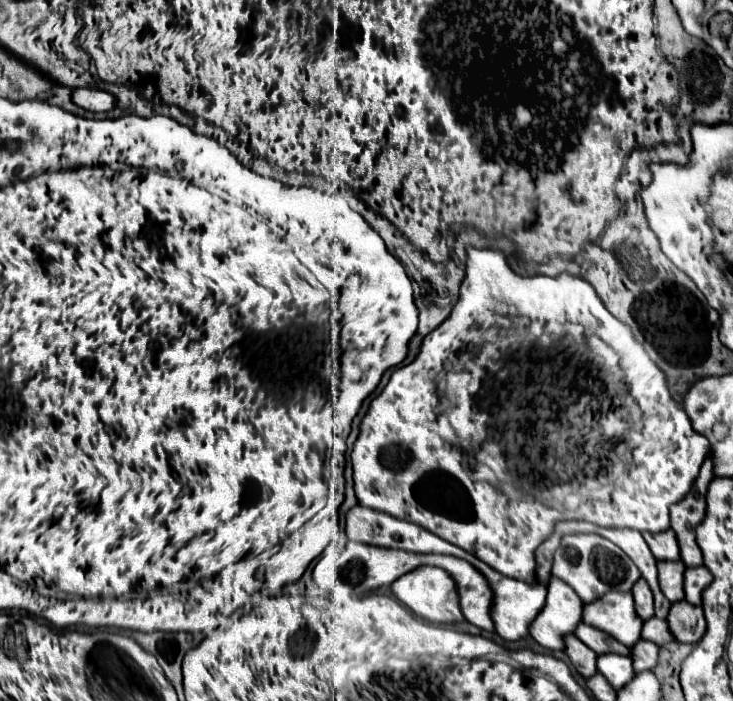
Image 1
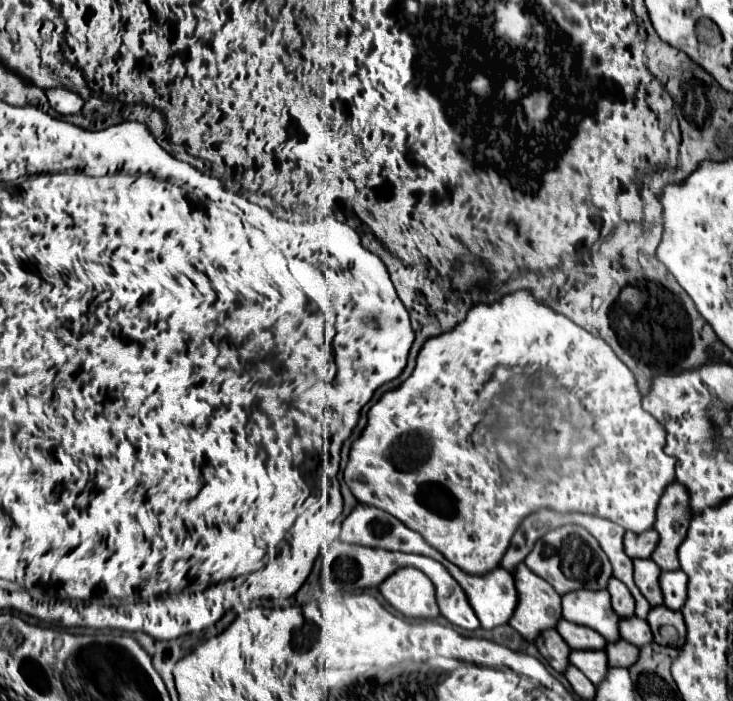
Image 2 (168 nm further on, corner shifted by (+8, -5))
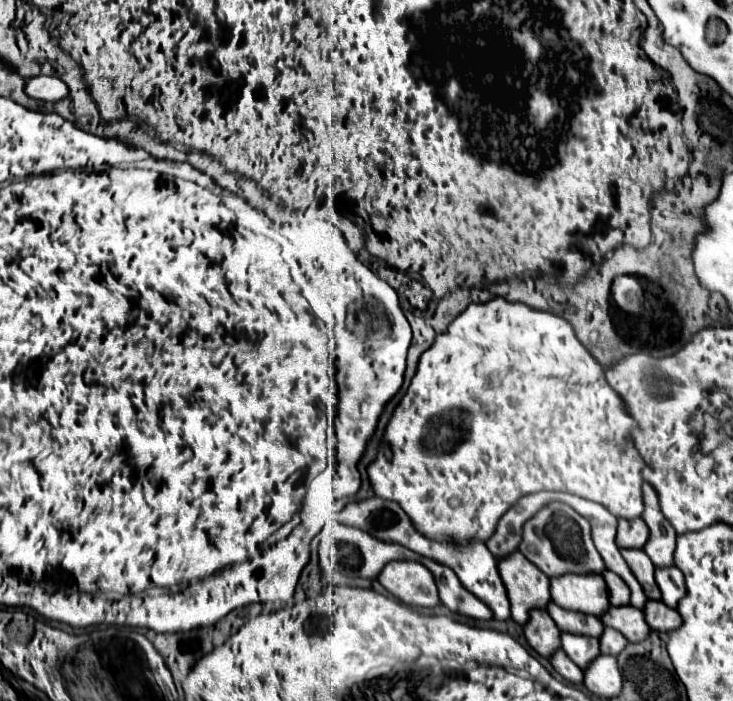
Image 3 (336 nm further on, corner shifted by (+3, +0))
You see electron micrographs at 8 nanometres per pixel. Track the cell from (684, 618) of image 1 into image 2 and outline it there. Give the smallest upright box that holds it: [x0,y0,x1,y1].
[647,606,685,646]

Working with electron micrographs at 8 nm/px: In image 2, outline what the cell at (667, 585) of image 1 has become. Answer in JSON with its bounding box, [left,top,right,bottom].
[633,560,663,606]

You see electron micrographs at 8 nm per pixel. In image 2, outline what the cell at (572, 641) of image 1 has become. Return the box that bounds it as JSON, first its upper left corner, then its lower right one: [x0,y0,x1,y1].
[535,630,571,672]

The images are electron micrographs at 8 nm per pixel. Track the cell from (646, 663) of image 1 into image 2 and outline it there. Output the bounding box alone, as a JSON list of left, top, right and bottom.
[605,640,639,668]

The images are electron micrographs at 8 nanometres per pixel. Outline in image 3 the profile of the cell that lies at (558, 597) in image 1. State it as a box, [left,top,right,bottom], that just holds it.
[498,551,552,625]

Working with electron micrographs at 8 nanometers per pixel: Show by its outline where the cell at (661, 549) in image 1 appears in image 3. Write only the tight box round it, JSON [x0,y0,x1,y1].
[616,519,650,549]

